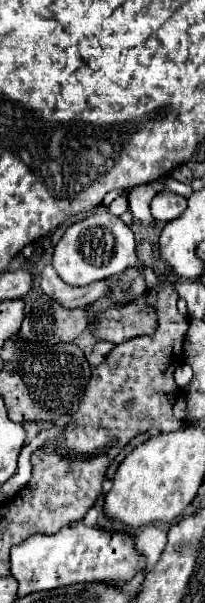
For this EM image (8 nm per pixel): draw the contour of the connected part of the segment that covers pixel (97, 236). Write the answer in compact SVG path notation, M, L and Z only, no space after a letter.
M118 190L110 192L104 198L104 206L96 214L68 226L68 230L58 240L52 256L52 266L66 284L72 284L72 286L92 284L96 280L122 274L126 266L134 266L136 244L134 244L132 230L118 216L112 216L106 212L106 206L116 198L116 194Z

